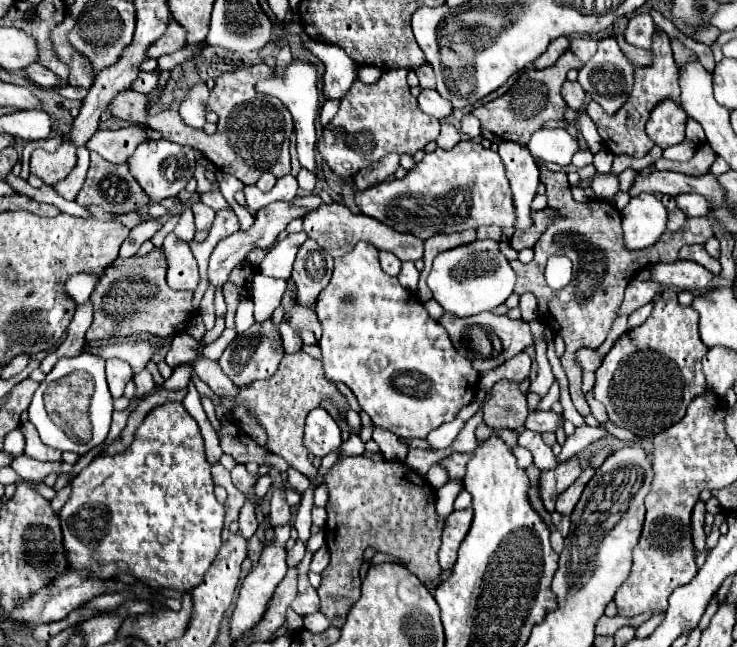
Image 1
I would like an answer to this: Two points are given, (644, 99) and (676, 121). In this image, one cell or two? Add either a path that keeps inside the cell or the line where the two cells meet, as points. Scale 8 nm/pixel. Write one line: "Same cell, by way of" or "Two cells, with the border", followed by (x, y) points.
Two cells, with the border (656, 145), (645, 131), (645, 125), (650, 117), (650, 112), (660, 100), (671, 98), (679, 102)

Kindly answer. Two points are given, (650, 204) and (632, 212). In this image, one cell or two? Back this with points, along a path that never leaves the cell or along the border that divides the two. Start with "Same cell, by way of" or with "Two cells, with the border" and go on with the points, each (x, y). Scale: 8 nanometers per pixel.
Same cell, by way of (641, 207)

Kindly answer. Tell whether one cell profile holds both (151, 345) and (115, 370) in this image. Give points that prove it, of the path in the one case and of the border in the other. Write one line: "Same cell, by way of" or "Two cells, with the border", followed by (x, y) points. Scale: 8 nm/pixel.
Two cells, with the border (105, 361), (111, 357), (125, 360), (132, 366), (135, 375)

